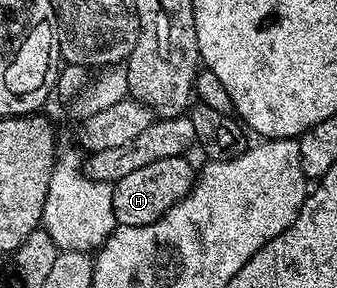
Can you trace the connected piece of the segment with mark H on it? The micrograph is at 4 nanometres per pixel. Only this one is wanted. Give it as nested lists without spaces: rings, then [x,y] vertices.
[[[184,156],[154,160],[154,164],[146,164],[146,168],[138,168],[114,183],[112,186],[113,210],[117,227],[154,224],[174,203],[187,198],[198,177],[197,171],[195,169],[192,171],[188,160]]]

